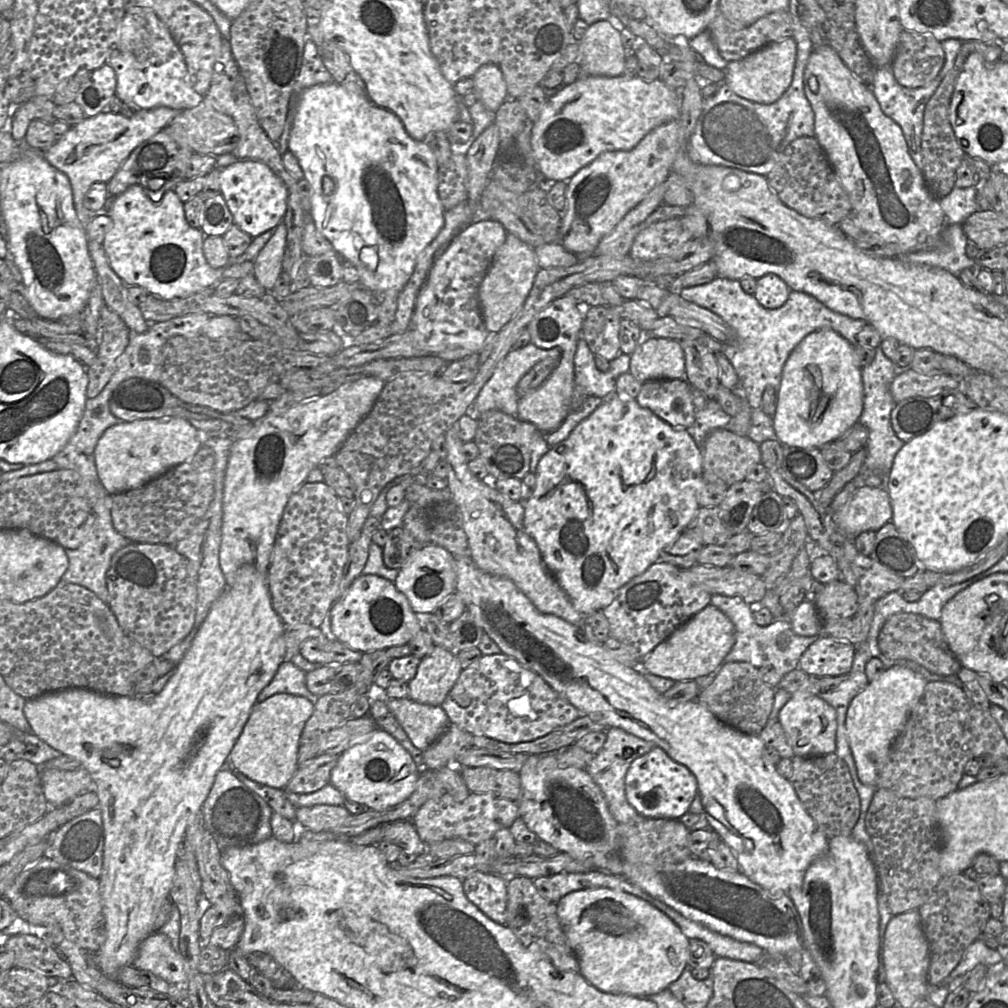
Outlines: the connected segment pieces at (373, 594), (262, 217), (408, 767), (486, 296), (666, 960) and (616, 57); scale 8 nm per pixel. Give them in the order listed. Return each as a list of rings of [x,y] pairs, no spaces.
[[[371,574],[359,575],[334,602],[329,623],[335,640],[363,653],[407,644],[422,629],[406,596],[393,582]]]
[[[239,159],[221,168],[220,193],[233,215],[233,223],[252,238],[276,228],[287,209],[286,185],[268,165],[257,160]]]
[[[377,728],[339,756],[330,783],[347,800],[383,811],[405,801],[415,790],[420,775],[411,755],[389,733]]]
[[[508,233],[478,288],[479,308],[488,332],[496,333],[501,330],[523,306],[539,270],[535,248],[513,233]]]
[[[589,888],[568,893],[556,907],[567,941],[578,959],[579,974],[600,991],[649,997],[668,989],[688,964],[690,939],[667,915],[636,896],[609,888]]]
[[[609,20],[591,24],[578,45],[577,63],[589,76],[617,77],[624,74],[626,58],[621,31]]]

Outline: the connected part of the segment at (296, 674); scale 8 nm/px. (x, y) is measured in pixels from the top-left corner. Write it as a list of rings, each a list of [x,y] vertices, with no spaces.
[[[284,661],[278,668],[271,682],[259,693],[257,702],[263,702],[275,694],[291,694],[301,696],[314,703],[318,697],[306,686],[306,673],[296,667],[292,661]]]

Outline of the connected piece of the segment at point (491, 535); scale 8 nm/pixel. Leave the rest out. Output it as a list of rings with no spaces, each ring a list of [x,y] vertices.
[[[458,422],[446,431],[445,437],[447,447],[447,458],[445,460],[448,470],[447,489],[461,512],[463,529],[468,540],[469,556],[474,564],[484,572],[510,579],[540,612],[556,616],[568,624],[580,627],[585,616],[576,610],[555,577],[549,572],[536,542],[524,530],[524,502],[511,500],[497,491],[492,481],[479,480],[472,474],[463,454],[463,442],[458,435]]]

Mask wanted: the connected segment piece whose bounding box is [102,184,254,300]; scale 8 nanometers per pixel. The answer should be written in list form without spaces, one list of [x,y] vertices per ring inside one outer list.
[[[133,184],[122,194],[109,200],[106,212],[112,219],[112,227],[102,243],[111,268],[127,286],[138,285],[149,294],[165,300],[188,297],[201,290],[214,287],[226,278],[243,278],[253,274],[253,261],[229,264],[224,268],[211,267],[203,253],[205,235],[189,225],[185,218],[184,202],[174,190],[167,190],[160,200],[151,199],[142,186]]]

